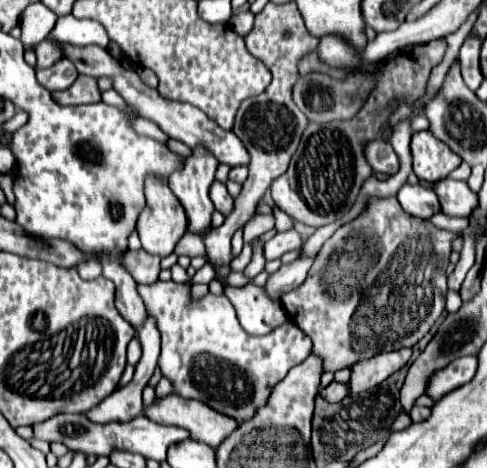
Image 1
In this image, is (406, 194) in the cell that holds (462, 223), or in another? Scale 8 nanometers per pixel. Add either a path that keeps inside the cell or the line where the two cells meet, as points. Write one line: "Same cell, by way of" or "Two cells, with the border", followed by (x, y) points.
Two cells, with the border (429, 220), (429, 218), (432, 218), (436, 213), (441, 212)

